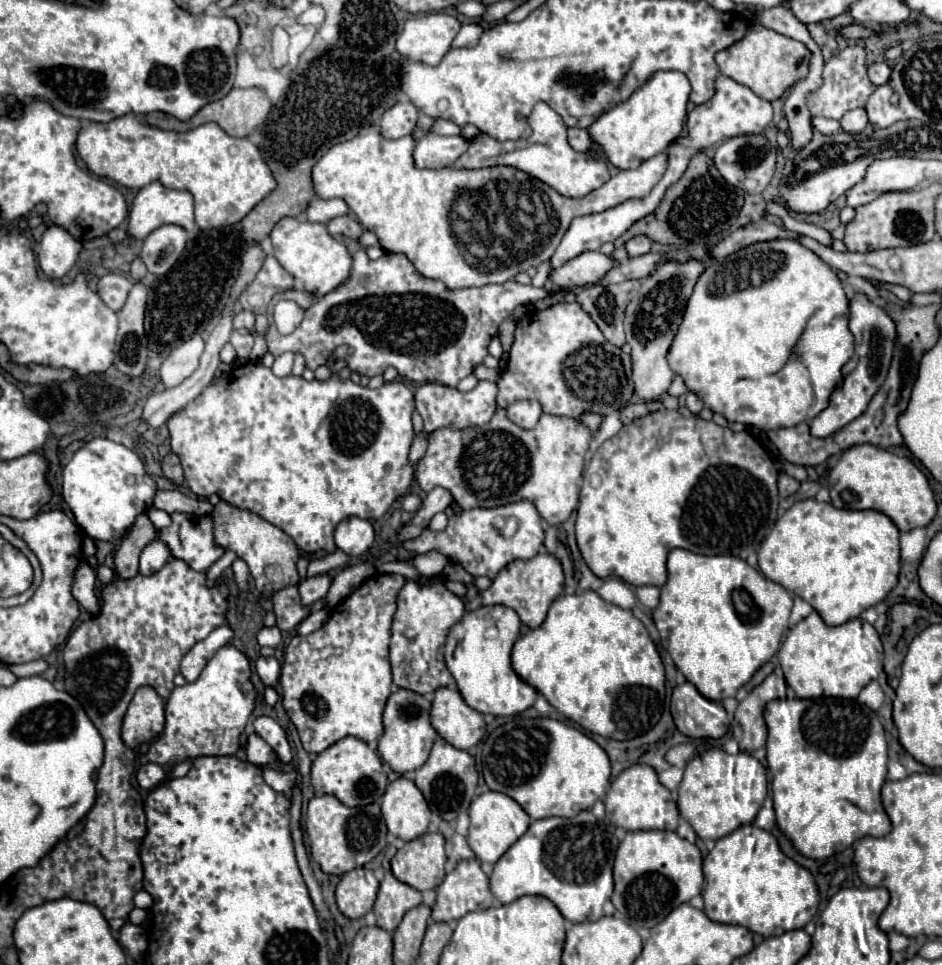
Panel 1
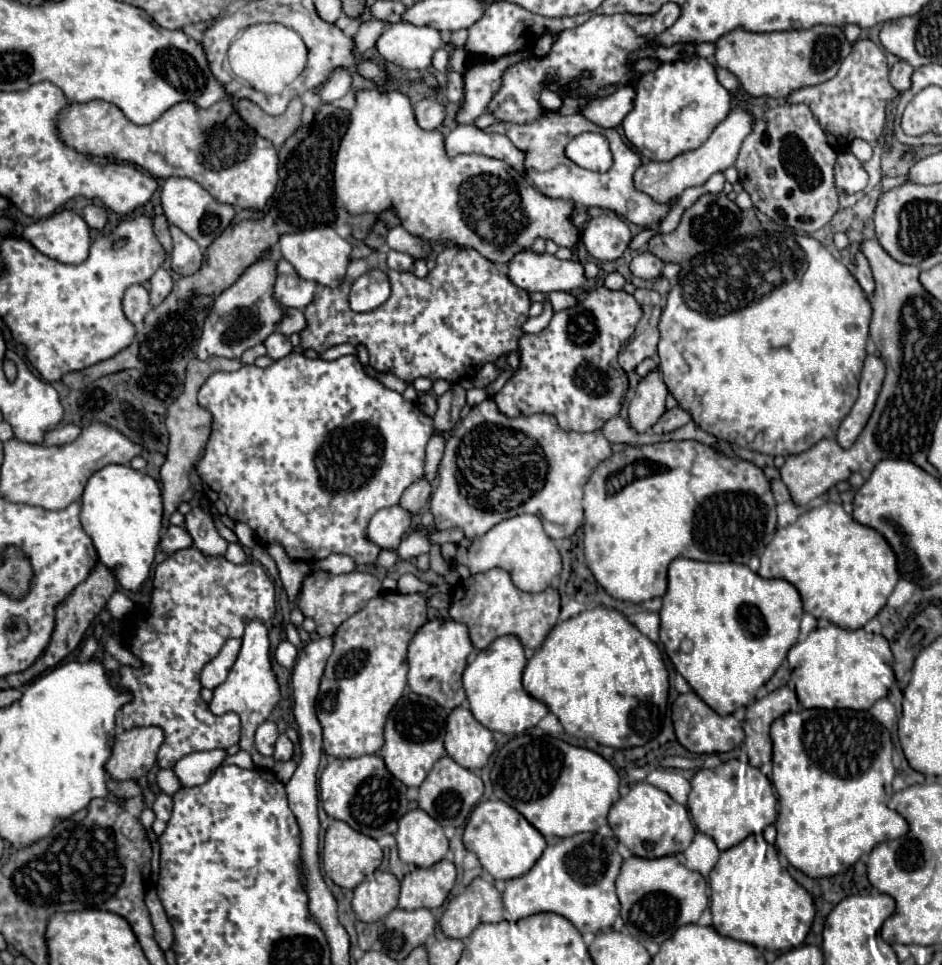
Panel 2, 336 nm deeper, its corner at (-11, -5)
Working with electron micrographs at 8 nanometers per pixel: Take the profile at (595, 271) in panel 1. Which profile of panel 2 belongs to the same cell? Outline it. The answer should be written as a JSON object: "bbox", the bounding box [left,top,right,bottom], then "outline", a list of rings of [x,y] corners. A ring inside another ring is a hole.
{"bbox":[507,248,585,292],"outline":[[[525,248],[507,262],[507,278],[527,292],[571,292],[585,284],[581,262],[559,260]]]}

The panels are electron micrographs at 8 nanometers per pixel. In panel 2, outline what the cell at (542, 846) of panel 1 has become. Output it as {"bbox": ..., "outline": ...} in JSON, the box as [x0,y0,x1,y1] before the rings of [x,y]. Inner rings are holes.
{"bbox":[503,832,621,934],"outline":[[[593,832],[569,838],[549,838],[543,856],[521,878],[507,880],[503,906],[511,922],[539,912],[553,912],[567,918],[581,934],[609,930],[619,916],[619,900],[615,894],[615,878],[621,868],[615,838],[603,838]]]}

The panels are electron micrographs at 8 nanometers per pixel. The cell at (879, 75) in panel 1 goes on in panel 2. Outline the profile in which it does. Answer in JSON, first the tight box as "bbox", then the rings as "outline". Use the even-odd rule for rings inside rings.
{"bbox":[889,60,915,92],"outline":[[[899,60],[899,62],[891,68],[889,78],[891,78],[891,84],[893,84],[893,88],[895,88],[897,92],[905,92],[905,90],[911,88],[911,74],[913,74],[913,70],[915,70],[915,68],[913,68],[909,62],[905,62],[905,60]]]}

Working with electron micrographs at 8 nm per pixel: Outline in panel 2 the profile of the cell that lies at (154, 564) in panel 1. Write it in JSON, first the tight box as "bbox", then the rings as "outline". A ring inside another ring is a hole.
{"bbox":[161,526,193,554],"outline":[[[169,526],[167,530],[163,530],[163,538],[161,538],[161,548],[167,554],[173,554],[177,550],[189,548],[193,544],[191,534],[183,528],[183,526]]]}

